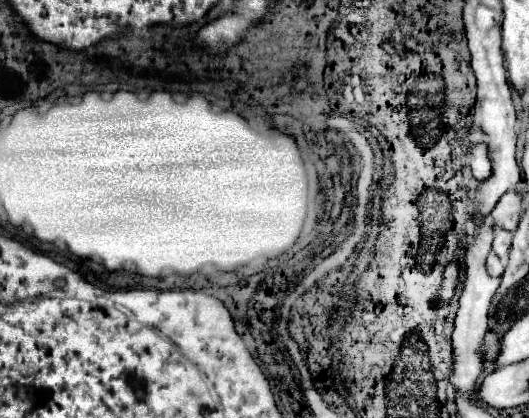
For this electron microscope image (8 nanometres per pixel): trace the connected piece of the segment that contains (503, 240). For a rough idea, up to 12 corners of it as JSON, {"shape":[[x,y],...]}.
{"shape":[[498,229],[492,251],[508,257],[512,233]]}

